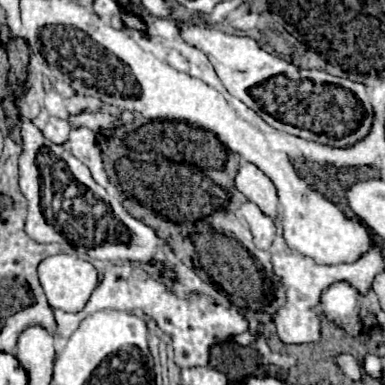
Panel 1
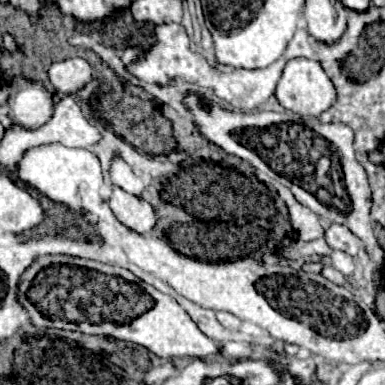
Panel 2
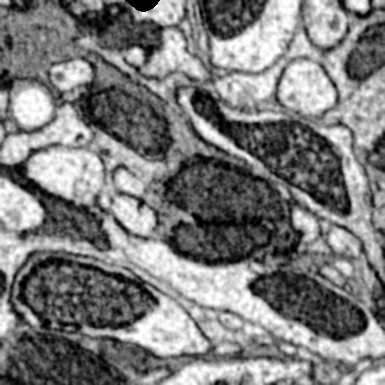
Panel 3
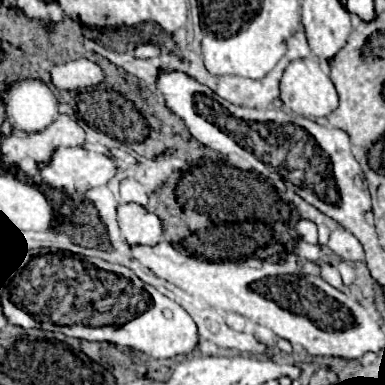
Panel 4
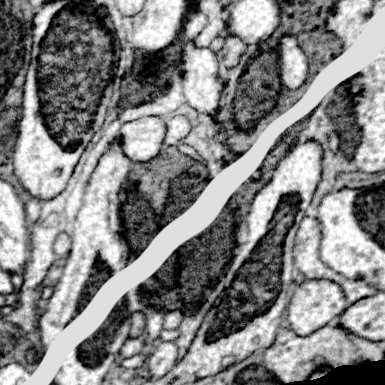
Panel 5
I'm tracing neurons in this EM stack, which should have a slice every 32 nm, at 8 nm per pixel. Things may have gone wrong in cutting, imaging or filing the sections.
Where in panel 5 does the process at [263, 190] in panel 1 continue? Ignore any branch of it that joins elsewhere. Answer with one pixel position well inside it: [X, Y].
[141, 139]

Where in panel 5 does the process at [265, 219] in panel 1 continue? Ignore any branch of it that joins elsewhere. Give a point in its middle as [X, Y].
[179, 126]

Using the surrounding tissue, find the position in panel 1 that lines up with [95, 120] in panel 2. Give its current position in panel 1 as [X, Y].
[278, 278]

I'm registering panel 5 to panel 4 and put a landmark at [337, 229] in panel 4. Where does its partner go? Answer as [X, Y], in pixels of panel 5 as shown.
[179, 348]

